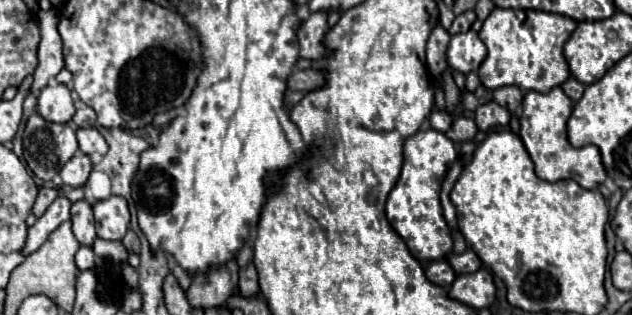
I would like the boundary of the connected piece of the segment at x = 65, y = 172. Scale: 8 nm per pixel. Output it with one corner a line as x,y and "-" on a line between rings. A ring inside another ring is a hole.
77,152
65,166
63,170
59,172
61,180
65,186
71,186
71,188
81,188
87,178
89,178
89,172
91,172
93,164
89,160
89,156
85,156
83,152

